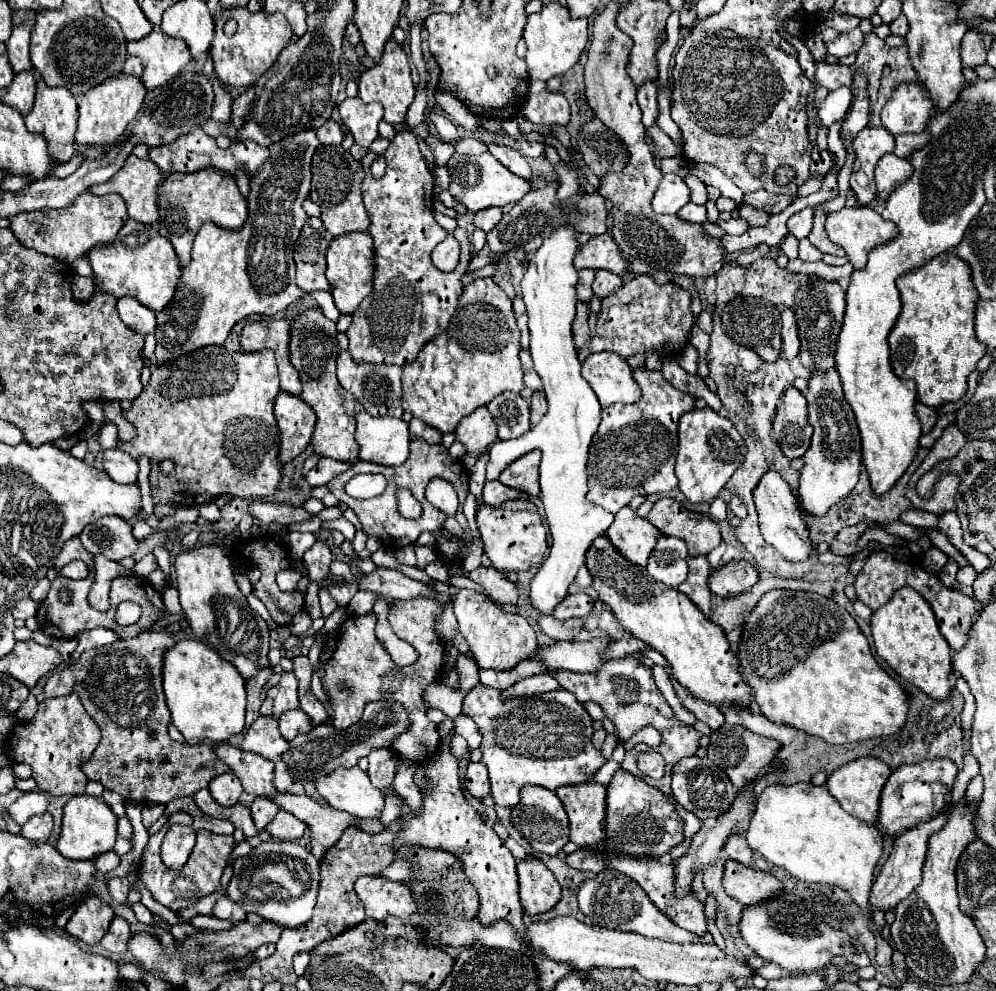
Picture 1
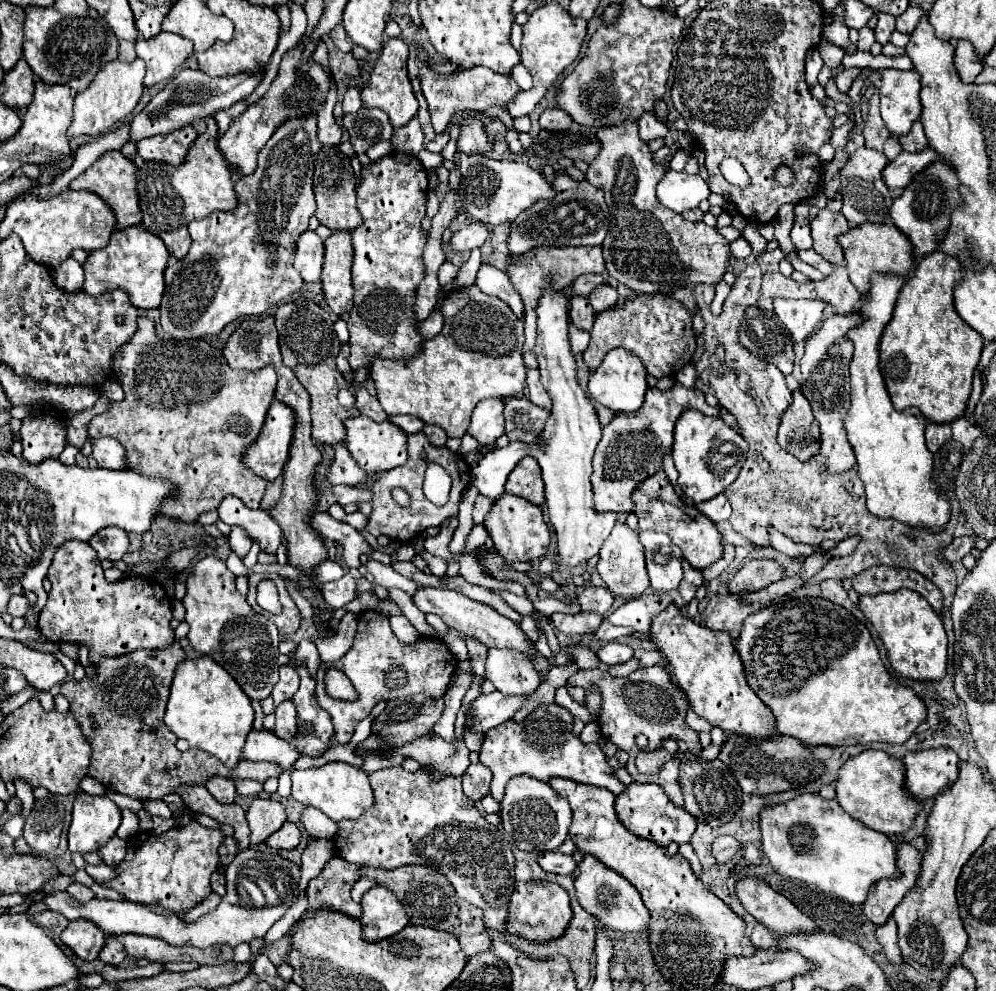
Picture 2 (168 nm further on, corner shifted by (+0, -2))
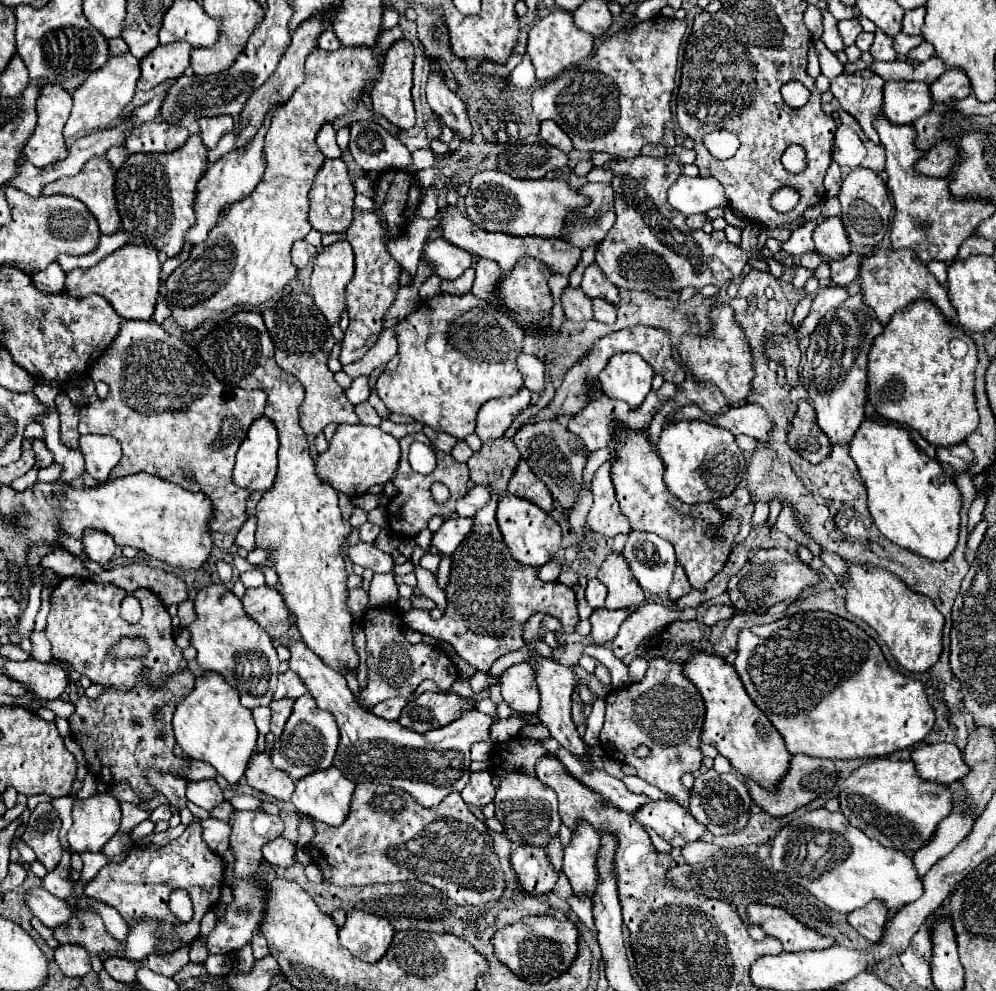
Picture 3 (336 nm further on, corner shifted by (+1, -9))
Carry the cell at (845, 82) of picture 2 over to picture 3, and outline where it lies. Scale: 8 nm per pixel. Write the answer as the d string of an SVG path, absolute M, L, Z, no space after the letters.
M856 69L842 73L832 81L830 91L838 99L840 107L858 119L864 133L876 141L874 119L882 107L884 79L870 69Z

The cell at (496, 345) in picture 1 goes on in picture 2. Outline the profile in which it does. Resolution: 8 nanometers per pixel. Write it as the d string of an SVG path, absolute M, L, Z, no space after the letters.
M475 284L469 286L469 288L455 288L455 290L451 290L443 298L443 302L441 302L441 314L443 314L443 330L435 338L423 342L421 354L417 354L413 358L405 358L405 360L381 360L379 358L379 360L375 360L371 364L371 378L375 382L379 402L381 402L383 410L387 414L411 414L411 416L421 418L425 424L437 424L437 426L441 426L447 432L447 436L451 436L451 438L453 436L461 438L467 432L467 428L469 428L469 418L471 418L473 408L481 400L485 400L485 398L511 398L511 396L521 394L521 390L525 388L525 372L527 372L527 368L525 368L525 362L523 362L523 340L525 340L523 338L523 320L519 320L505 302L501 302L499 298L493 298L493 296L483 294Z

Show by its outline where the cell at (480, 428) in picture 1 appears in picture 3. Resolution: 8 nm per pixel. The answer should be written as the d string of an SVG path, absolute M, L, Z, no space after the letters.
M522 387L512 397L500 397L494 401L486 401L476 419L476 435L484 441L500 439L504 431L512 425L514 417L530 403L530 393L526 387Z

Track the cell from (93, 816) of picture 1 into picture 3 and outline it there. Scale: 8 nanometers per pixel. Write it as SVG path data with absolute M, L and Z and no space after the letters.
M96 793L88 799L76 799L72 807L72 827L68 831L68 843L74 853L102 851L102 847L120 829L120 803L106 795Z

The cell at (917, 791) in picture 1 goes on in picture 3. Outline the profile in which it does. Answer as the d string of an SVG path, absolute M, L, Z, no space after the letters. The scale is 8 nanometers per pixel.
M952 743L918 745L912 749L912 761L922 781L934 781L940 785L950 785L968 773L962 751Z

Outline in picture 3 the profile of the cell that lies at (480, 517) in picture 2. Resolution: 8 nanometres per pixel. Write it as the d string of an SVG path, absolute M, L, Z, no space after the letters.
M460 517L460 519L448 519L444 521L444 525L436 531L432 543L444 553L444 555L452 555L456 551L456 547L464 541L464 537L472 531L474 521L472 517Z

